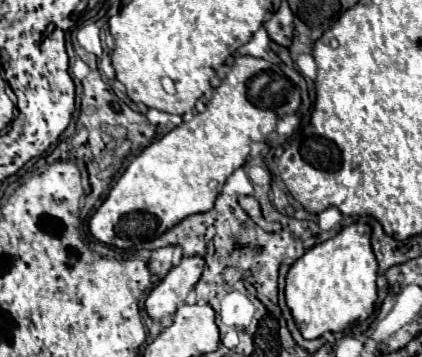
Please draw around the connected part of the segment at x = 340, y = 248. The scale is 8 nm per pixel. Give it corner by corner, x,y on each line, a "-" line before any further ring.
368,224
344,226
334,238
312,246
286,276
286,304
292,310
300,334
308,340
324,332
342,332
356,320
366,320
374,312
378,262
370,246

